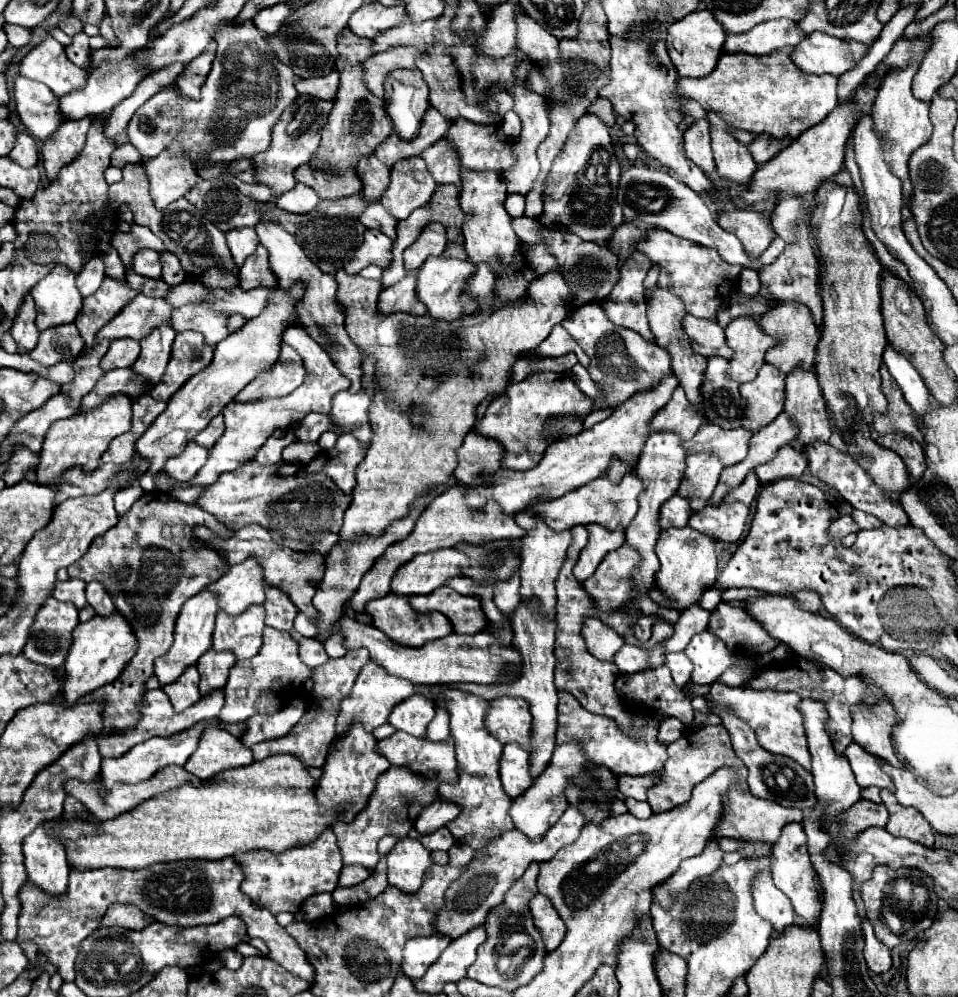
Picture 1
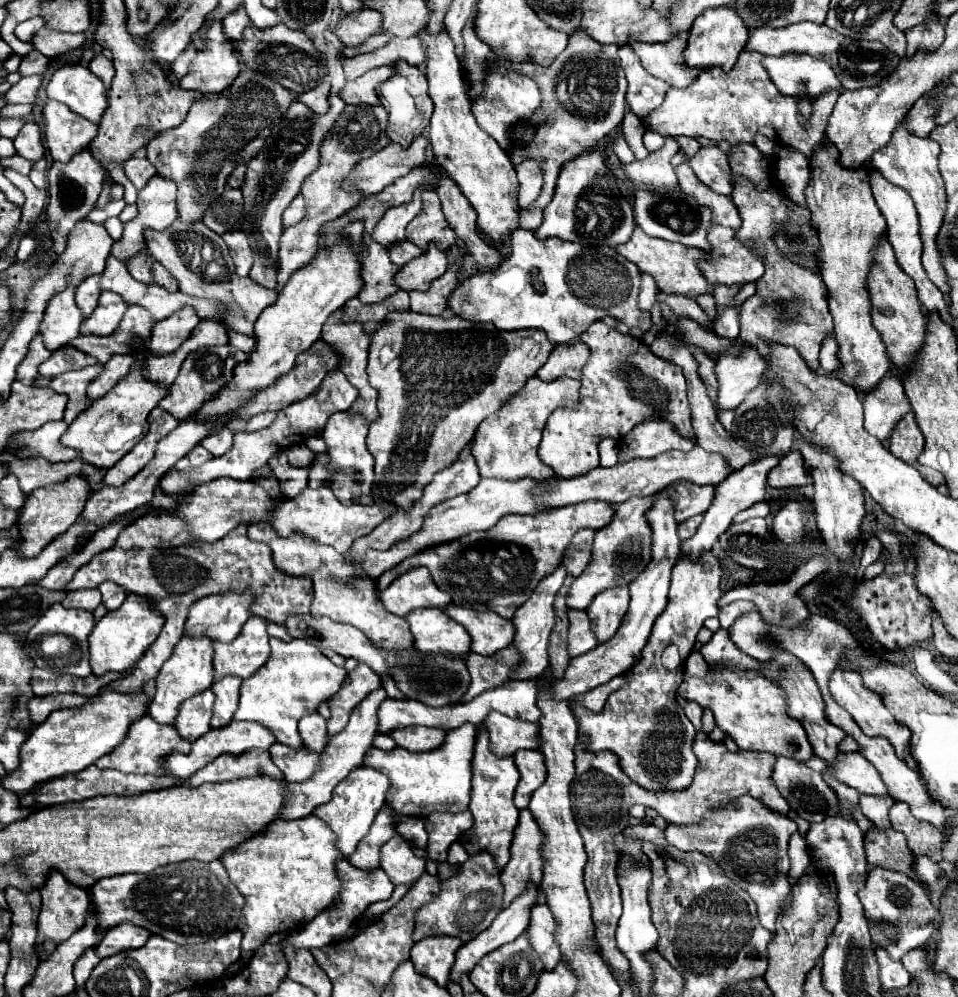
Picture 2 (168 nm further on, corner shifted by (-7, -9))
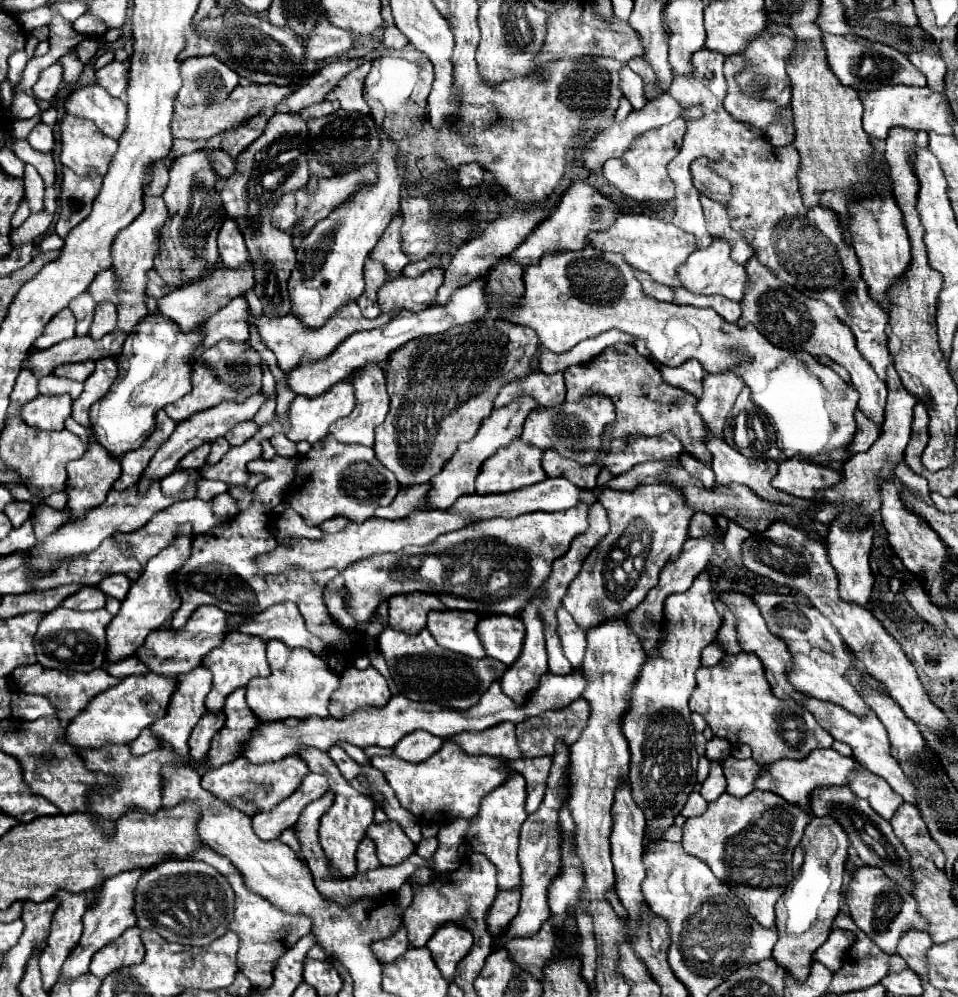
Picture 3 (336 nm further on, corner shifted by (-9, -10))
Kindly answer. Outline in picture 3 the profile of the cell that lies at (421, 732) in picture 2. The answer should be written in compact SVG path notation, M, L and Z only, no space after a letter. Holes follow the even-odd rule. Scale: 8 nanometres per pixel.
M410 733L394 747L394 755L408 763L422 763L430 755L434 755L442 747L442 743L444 739L432 733Z

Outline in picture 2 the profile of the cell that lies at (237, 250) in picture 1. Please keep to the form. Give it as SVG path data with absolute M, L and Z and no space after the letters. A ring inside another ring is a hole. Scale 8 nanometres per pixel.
M228 232L222 238L224 238L226 246L230 248L230 254L232 254L238 276L248 276L250 268L252 268L252 262L254 262L252 250L248 246L248 238L242 232Z

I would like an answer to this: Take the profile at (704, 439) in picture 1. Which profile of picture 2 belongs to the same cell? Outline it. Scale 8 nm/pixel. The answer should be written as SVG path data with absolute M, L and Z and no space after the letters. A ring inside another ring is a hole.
M696 446L690 452L678 452L678 450L670 450L664 452L662 456L654 456L650 460L642 460L642 458L634 458L626 464L616 464L612 468L594 468L592 472L584 474L584 476L576 476L576 478L562 478L558 480L558 488L554 488L554 492L550 492L546 504L554 504L554 508L558 506L566 506L566 504L576 504L576 502L584 502L584 500L610 500L610 502L626 502L632 496L650 496L650 492L658 492L658 488L666 488L674 482L686 480L686 482L694 482L694 484L720 484L726 476L730 476L734 470L728 464L728 460L722 454L714 454L714 452L706 452L704 448Z

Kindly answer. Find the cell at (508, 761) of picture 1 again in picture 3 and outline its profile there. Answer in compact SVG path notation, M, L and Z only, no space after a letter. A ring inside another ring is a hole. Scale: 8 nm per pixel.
M446 741L436 755L420 765L412 765L396 755L388 757L372 757L370 765L380 769L388 783L392 785L400 805L408 809L412 815L422 817L426 821L452 821L458 817L472 819L478 811L480 799L501 785L510 773L518 773L526 779L528 799L526 809L534 813L540 807L540 801L546 793L546 779L552 765L552 757L536 757L536 759L503 759L488 755L468 755L460 751L454 741Z

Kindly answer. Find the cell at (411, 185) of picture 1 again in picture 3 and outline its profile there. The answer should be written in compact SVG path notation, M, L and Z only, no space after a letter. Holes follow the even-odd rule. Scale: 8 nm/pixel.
M402 215L394 217L392 225L388 225L378 245L370 253L370 257L380 261L388 273L402 273L402 269L408 265L408 257L404 257L404 253L400 251L400 225L402 225Z

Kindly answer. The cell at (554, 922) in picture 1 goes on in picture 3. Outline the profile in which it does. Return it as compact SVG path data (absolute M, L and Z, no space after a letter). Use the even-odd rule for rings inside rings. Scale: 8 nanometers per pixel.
M546 921L538 933L534 933L532 937L512 937L504 945L504 949L520 969L540 979L546 961L554 955L556 949L556 935L552 931L552 923Z

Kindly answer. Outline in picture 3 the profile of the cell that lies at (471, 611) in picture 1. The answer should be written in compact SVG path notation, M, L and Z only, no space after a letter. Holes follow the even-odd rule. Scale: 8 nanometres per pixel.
M492 615L480 619L478 633L488 657L494 657L506 665L516 663L526 637L524 623L520 621L520 617Z

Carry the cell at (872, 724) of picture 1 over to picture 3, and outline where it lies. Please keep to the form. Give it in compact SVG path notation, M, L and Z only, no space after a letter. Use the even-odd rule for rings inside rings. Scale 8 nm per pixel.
M760 593L754 597L754 601L758 601L760 611L764 611L768 629L786 643L792 655L792 669L788 681L796 691L808 693L822 701L838 703L858 715L870 711L864 699L844 679L844 671L852 667L852 657L846 653L838 629L818 609L808 607L790 595L778 595L778 593Z

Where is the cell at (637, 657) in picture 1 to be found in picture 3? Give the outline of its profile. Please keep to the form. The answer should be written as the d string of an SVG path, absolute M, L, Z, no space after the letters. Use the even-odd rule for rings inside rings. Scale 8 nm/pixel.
M580 697L562 711L548 711L516 725L516 739L522 757L534 759L552 755L554 745L564 741L572 745L588 721L588 703Z

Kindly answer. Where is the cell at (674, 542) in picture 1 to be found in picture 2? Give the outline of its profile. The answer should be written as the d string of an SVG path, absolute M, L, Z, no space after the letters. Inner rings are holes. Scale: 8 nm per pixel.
M704 554L698 560L686 560L680 558L676 566L672 568L672 586L670 586L670 596L668 596L668 606L666 610L656 618L650 640L646 648L642 650L642 660L630 670L630 680L620 690L614 690L602 712L590 712L578 698L570 698L570 710L574 718L578 720L578 742L588 750L588 752L602 752L610 750L620 758L620 768L622 772L640 784L642 788L648 790L664 790L664 788L686 788L692 784L692 776L696 770L696 756L690 748L696 732L690 720L682 714L678 708L674 694L678 686L682 684L682 674L684 674L684 660L692 652L696 634L700 632L702 624L706 618L718 614L718 598L722 596L720 588L720 578L722 578L722 566L714 554Z

